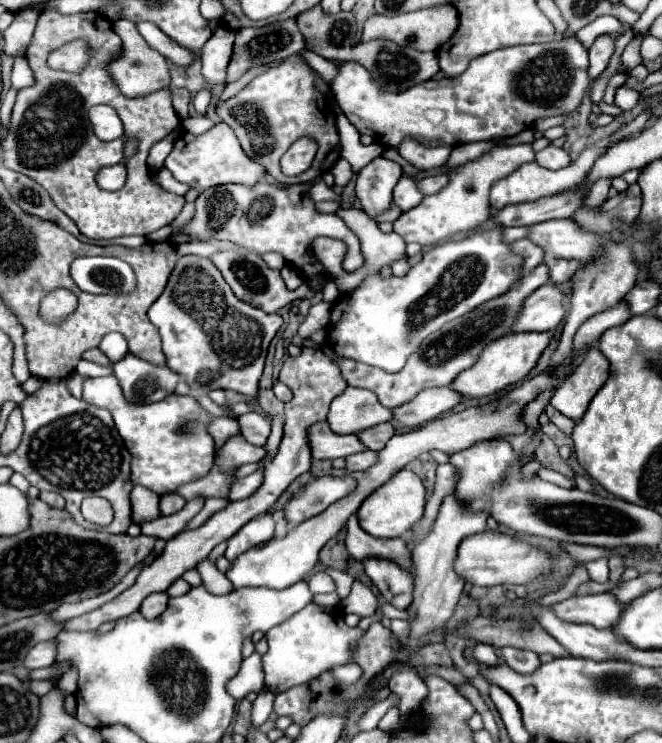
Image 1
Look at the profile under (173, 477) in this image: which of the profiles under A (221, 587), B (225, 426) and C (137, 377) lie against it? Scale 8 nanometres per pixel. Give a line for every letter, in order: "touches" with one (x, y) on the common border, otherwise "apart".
A: apart
B: touches (209, 433)
C: touches (136, 403)

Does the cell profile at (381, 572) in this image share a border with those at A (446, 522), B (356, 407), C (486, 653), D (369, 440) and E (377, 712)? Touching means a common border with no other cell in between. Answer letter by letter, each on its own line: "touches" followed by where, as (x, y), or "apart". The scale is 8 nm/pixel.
A: touches (412, 594)
B: apart
C: apart
D: apart
E: apart

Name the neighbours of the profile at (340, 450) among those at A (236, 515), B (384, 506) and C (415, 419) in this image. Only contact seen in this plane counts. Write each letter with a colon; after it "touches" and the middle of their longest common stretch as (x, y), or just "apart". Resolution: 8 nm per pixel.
A: touches (308, 438)
B: apart
C: apart

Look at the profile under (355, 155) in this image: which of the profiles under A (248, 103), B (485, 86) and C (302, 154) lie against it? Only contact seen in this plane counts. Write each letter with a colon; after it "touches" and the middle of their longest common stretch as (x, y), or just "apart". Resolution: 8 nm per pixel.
A: touches (338, 135)
B: touches (351, 123)
C: apart

